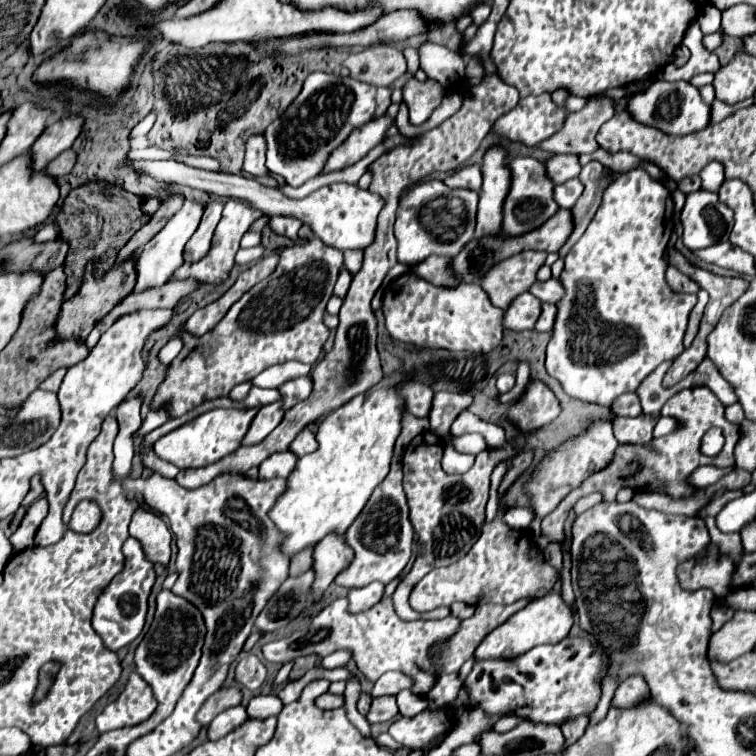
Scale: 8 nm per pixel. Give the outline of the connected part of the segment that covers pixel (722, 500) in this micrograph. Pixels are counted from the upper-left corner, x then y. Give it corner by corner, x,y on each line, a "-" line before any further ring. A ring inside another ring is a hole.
733,490
732,492
727,492
719,498
714,499
708,506
703,508
699,513
698,517
705,518
707,516
715,517
727,504
727,502
734,500
737,496
741,496
743,492
741,490

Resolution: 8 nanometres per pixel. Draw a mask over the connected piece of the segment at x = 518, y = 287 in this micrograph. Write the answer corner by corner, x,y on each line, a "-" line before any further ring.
525,250
491,268
481,280
481,286
495,306
507,310
513,298
531,288
531,284
535,282
535,274
543,266
545,258
545,252

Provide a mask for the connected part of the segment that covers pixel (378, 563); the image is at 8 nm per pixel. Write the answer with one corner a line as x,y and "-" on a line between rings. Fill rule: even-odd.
403,410
403,418
401,418
401,434
397,438
395,444
395,452
393,452
393,460
391,460
391,472
387,474
387,478
373,490
367,508
363,508
359,520
355,520
345,536
347,546
355,552
353,562
339,572
339,576
335,578
335,584
345,586
345,588
361,588
369,582
383,582
389,584
391,580
395,580
399,576
399,572
405,568
405,564
411,558
411,546
413,546
413,526
409,522
409,508
407,508
407,498
401,486
403,480
403,452
407,448
407,444
421,432
429,430
429,420
427,418
415,418
411,416
411,412

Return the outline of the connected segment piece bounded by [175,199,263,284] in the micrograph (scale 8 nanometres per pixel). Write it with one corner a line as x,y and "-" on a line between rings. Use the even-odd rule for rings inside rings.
229,199
227,204
225,204
225,208
223,208
221,222
219,222
219,226
215,228
209,254
207,254
203,260
195,262
195,264
187,264
187,262
185,262
185,264
175,272
175,278
179,278
179,280
195,278
195,280
201,280
201,282
221,284
221,282
229,276
229,272
231,272
231,268
233,268
233,264
235,264
235,254
237,254
237,250
239,250
239,242
241,242
243,234
245,234
245,232
249,230
249,226
251,226
257,218
261,218
261,216
263,216
263,212
259,212
259,210
255,210
255,208
249,208
249,205
245,201

